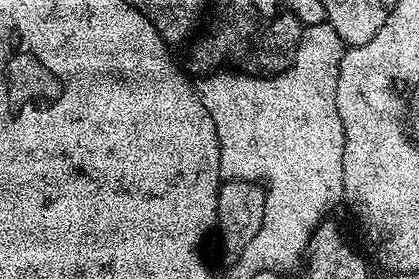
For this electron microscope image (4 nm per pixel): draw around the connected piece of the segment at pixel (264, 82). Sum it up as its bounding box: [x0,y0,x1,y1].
[197,23,345,243]

